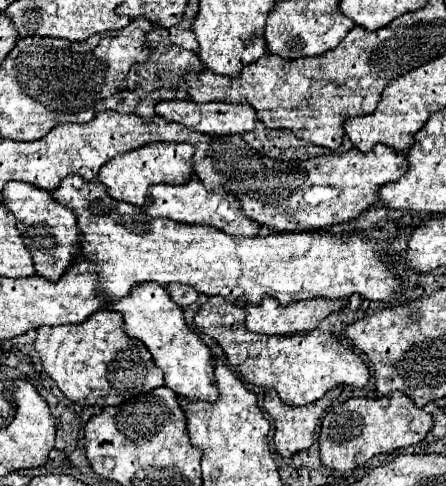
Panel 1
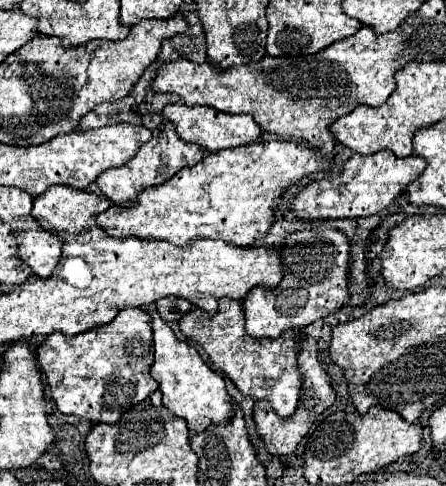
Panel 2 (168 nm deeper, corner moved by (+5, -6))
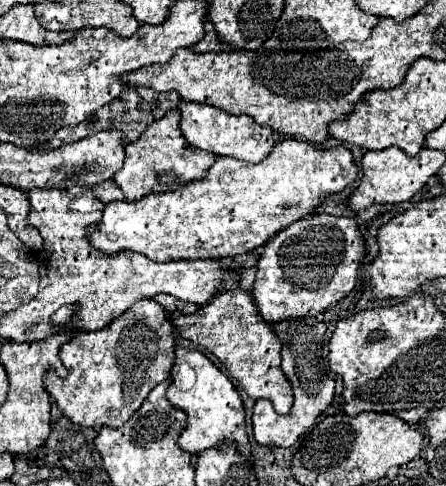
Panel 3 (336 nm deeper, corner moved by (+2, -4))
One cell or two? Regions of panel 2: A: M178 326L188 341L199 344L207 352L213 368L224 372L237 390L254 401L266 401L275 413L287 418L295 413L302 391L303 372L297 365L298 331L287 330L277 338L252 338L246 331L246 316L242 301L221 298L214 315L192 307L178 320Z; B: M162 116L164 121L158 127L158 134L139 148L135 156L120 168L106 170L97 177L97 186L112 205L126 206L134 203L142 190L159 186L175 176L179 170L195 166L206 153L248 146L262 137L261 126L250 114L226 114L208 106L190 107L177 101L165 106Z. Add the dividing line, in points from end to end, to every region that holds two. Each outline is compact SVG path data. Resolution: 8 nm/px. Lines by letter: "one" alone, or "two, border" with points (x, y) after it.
A: one
B: two, border (164, 121), (170, 121), (174, 125), (174, 131), (183, 140), (198, 144), (206, 152)

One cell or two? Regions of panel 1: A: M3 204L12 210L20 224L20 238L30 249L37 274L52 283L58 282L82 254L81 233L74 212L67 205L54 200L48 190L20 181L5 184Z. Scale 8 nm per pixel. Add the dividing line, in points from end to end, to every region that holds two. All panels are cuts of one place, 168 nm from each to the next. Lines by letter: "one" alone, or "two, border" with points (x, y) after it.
A: one

